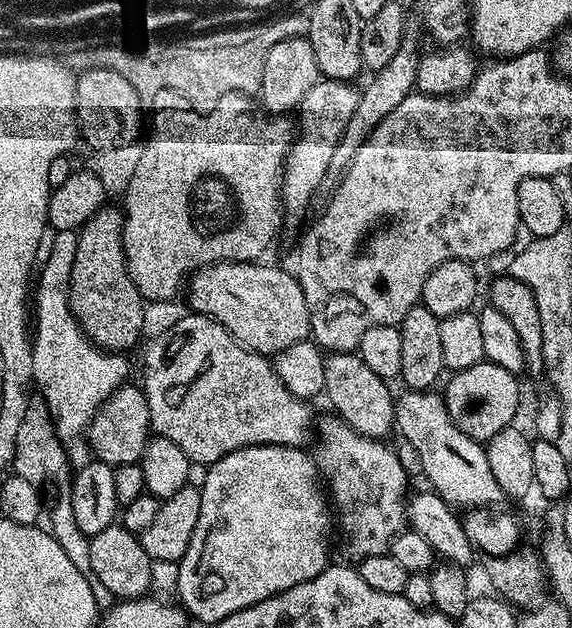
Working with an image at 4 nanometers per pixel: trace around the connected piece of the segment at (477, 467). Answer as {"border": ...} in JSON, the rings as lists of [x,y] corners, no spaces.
{"border":[[[405,390],[404,396],[396,399],[396,421],[395,430],[399,438],[410,441],[414,449],[418,452],[418,461],[422,461],[423,478],[428,478],[431,490],[437,495],[441,495],[453,508],[468,507],[467,509],[488,509],[501,502],[500,486],[498,481],[494,481],[494,473],[490,473],[490,461],[486,461],[484,452],[485,444],[479,443],[476,439],[466,437],[454,425],[450,413],[446,409],[443,398],[432,391],[410,391]]]}

